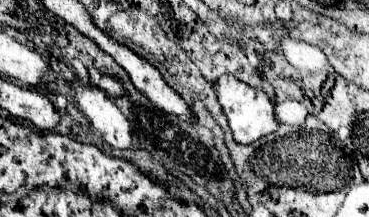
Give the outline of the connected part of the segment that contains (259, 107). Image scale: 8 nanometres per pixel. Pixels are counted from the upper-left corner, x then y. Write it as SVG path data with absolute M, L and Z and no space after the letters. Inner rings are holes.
M221 76L215 84L215 94L217 94L217 102L233 130L233 138L239 144L251 144L255 140L259 140L261 136L267 136L271 132L277 130L277 120L273 114L273 104L271 100L265 96L265 92L255 90L251 86L247 86L245 82L239 82L233 76Z

